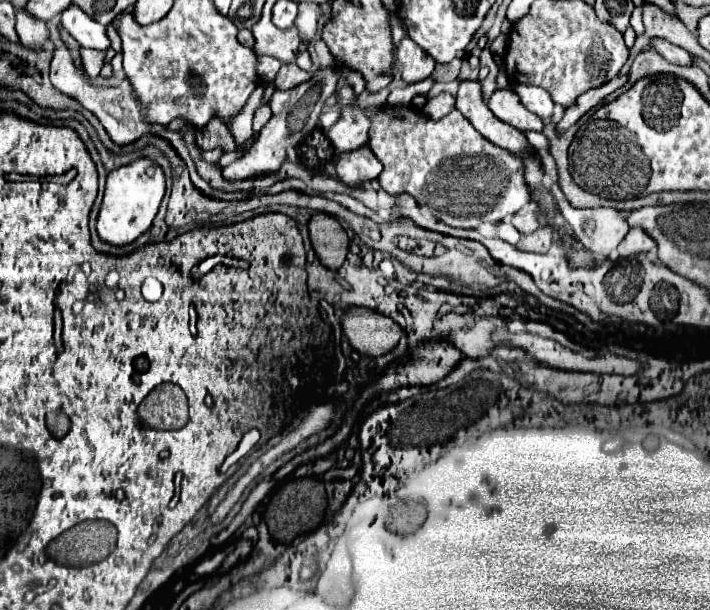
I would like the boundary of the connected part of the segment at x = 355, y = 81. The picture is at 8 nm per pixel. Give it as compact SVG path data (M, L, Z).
M349 70L347 73L347 80L352 85L357 96L364 91L366 82L359 72Z

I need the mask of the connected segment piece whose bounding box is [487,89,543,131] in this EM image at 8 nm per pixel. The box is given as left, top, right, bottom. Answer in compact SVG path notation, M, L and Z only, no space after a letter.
M497 89L491 95L487 105L495 113L495 117L517 127L519 131L525 131L525 129L541 131L543 129L541 117L533 115L527 107L523 107L523 103L517 99L517 93L513 89Z

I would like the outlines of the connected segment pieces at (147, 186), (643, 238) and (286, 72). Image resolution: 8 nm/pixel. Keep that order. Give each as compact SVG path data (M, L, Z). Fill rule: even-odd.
M139 157L129 165L121 165L107 175L103 205L97 219L97 233L111 245L125 245L143 235L155 219L161 199L165 195L165 173L149 157Z
M633 227L627 237L621 241L619 245L619 255L621 257L631 257L631 255L637 255L637 253L643 253L643 251L655 251L657 249L657 243L655 239L643 231L641 227Z
M285 63L285 65L281 65L281 69L275 77L275 87L289 89L289 87L295 87L297 83L303 83L307 77L309 77L309 71L299 69L295 63Z

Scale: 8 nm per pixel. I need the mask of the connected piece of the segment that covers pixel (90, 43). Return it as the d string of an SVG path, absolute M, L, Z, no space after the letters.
M69 5L61 13L61 25L63 29L81 45L89 49L109 49L109 37L105 33L105 27L97 21L93 21L81 7Z

